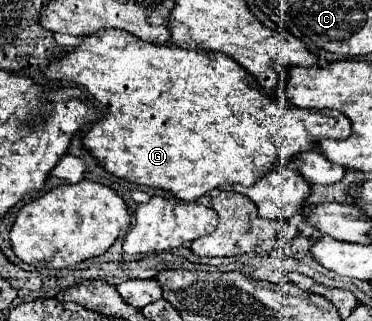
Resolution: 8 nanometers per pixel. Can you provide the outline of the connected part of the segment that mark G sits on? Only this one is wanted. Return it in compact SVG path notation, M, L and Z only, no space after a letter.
M106 29L86 37L74 51L46 67L44 75L78 83L108 107L108 115L84 135L86 149L106 171L138 185L166 189L182 201L198 201L208 191L226 185L250 187L282 161L312 151L322 139L348 139L352 135L352 123L342 111L300 109L278 91L266 91L254 79L248 81L246 69L228 55L152 45L122 29Z

